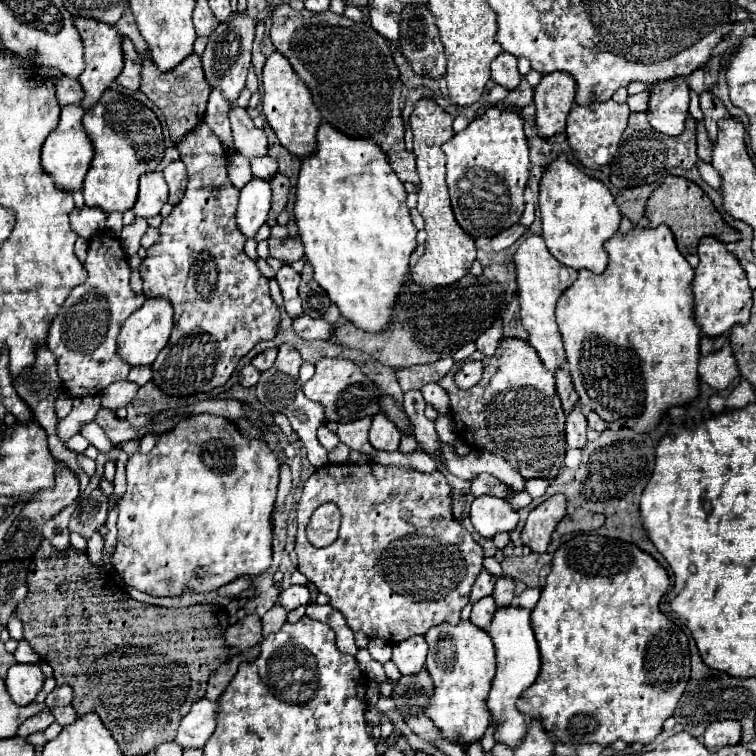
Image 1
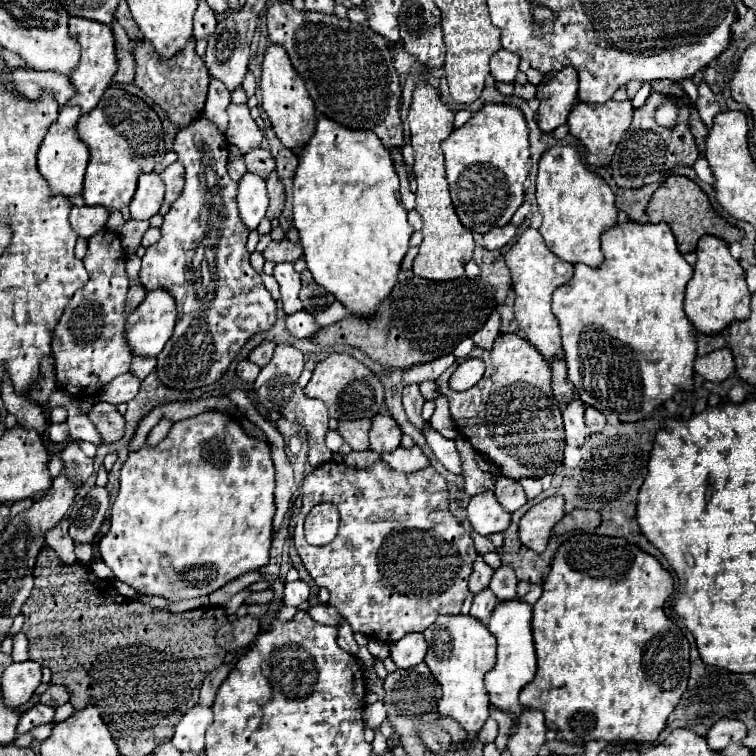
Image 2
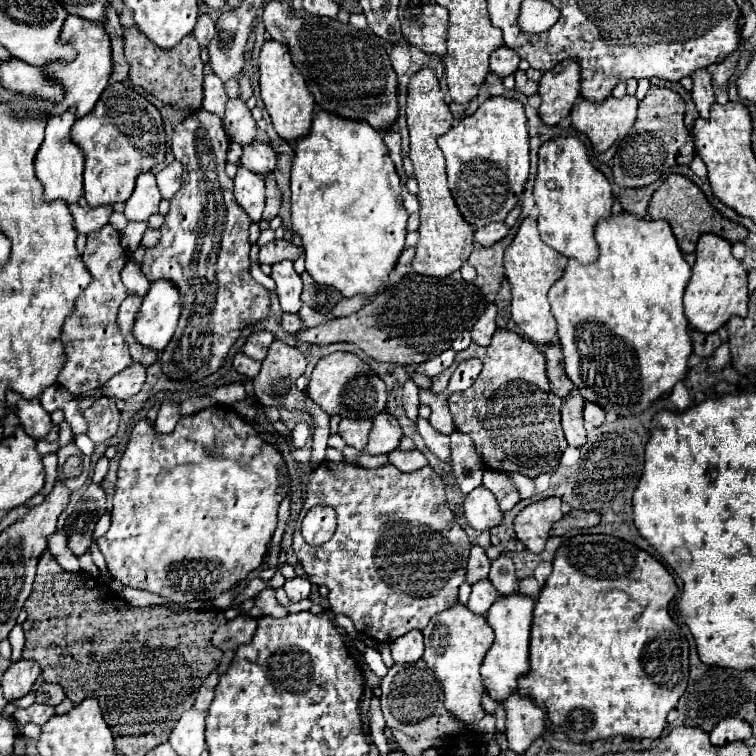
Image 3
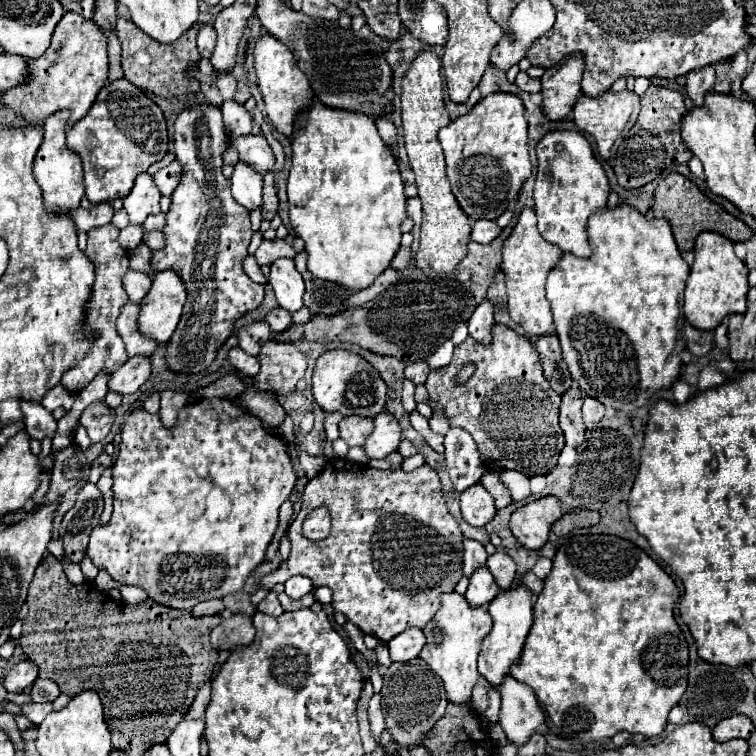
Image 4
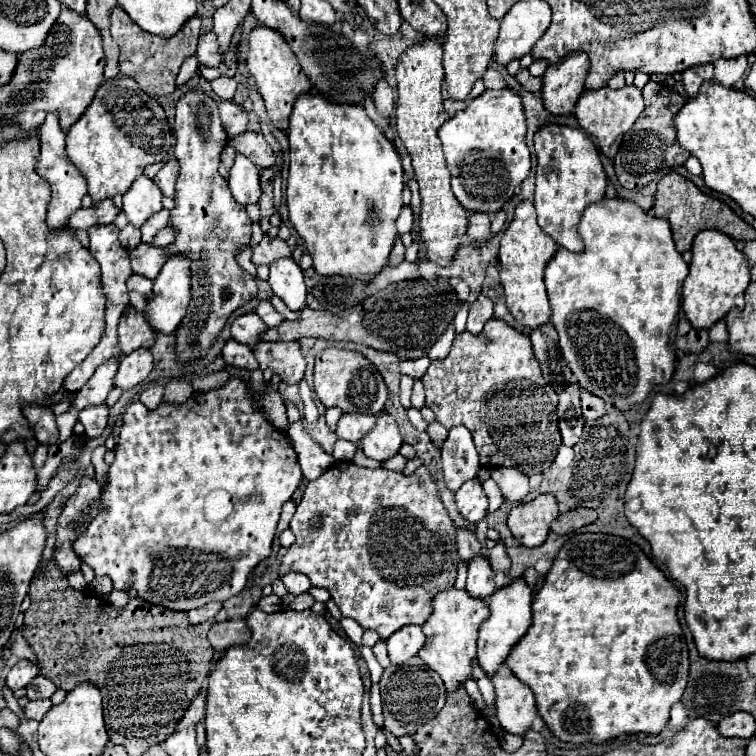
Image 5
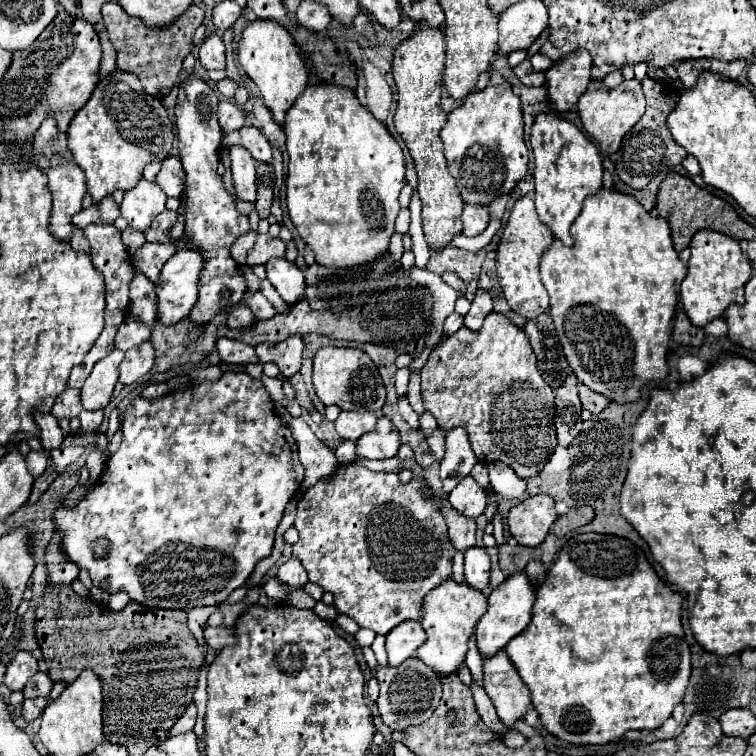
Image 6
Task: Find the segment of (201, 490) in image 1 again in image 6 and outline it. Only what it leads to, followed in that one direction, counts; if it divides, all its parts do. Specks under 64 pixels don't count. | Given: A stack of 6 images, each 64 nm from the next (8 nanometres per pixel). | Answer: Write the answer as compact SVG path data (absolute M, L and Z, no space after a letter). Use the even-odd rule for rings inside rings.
M224 372L216 382L200 382L200 384L188 384L184 392L168 392L160 398L148 400L148 398L136 398L122 422L122 444L120 448L108 458L104 472L96 480L90 492L86 492L78 504L74 506L60 506L54 512L54 528L56 534L60 534L60 550L62 554L74 562L78 568L88 570L92 584L104 588L108 594L116 594L120 590L128 592L130 600L144 604L148 608L168 608L168 610L192 610L196 606L208 606L208 604L220 604L224 598L240 588L250 574L254 572L254 566L258 560L270 556L276 528L282 520L284 508L290 502L290 498L298 492L302 480L304 480L304 466L300 464L300 458L296 456L296 440L292 436L292 430L282 422L282 418L276 414L274 402L270 400L270 394L262 386L260 380L244 374L244 372Z

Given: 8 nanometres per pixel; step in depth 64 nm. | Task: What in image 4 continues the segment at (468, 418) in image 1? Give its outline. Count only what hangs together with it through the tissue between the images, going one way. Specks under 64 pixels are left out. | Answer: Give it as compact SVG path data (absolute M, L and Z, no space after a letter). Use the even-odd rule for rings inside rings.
M494 324L492 326L492 342L488 346L484 346L468 336L462 344L458 344L454 348L452 362L446 364L444 368L438 368L436 372L430 372L424 386L428 390L430 402L442 406L442 412L448 418L450 426L460 426L472 434L472 438L478 446L482 464L488 470L494 470L494 472L518 470L518 472L524 472L526 476L536 476L536 474L546 474L556 466L558 454L564 446L562 428L558 424L560 396L550 388L548 380L544 378L538 352L530 338L516 334L514 330L510 330L504 324ZM470 364L476 370L468 382L460 384L458 372Z

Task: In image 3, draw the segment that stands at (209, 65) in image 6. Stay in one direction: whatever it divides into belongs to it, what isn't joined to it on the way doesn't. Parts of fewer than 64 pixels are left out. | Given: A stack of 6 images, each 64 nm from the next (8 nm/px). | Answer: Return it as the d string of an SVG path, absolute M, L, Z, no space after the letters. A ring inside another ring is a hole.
M206 12L200 14L198 22L196 22L196 28L194 28L194 36L196 36L200 48L208 48L208 44L214 38L214 34L216 34L216 26L214 26L210 14L206 14Z

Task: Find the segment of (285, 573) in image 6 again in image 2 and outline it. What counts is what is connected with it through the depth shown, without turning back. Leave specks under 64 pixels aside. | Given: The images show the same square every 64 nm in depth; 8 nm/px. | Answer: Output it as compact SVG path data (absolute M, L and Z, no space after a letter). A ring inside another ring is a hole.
M296 580L296 582L286 582L286 590L284 590L284 604L286 606L298 606L300 602L308 600L310 596L310 588L306 582Z

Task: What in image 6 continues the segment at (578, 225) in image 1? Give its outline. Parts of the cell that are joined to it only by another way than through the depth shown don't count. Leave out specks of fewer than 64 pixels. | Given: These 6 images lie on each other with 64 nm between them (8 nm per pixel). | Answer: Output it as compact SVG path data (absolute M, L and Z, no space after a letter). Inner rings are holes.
M540 112L534 118L530 130L532 152L536 160L534 182L536 182L536 212L540 220L558 236L566 246L572 244L570 224L582 210L582 202L588 194L594 194L602 186L602 160L598 148L576 128L572 122L558 118L556 114Z

